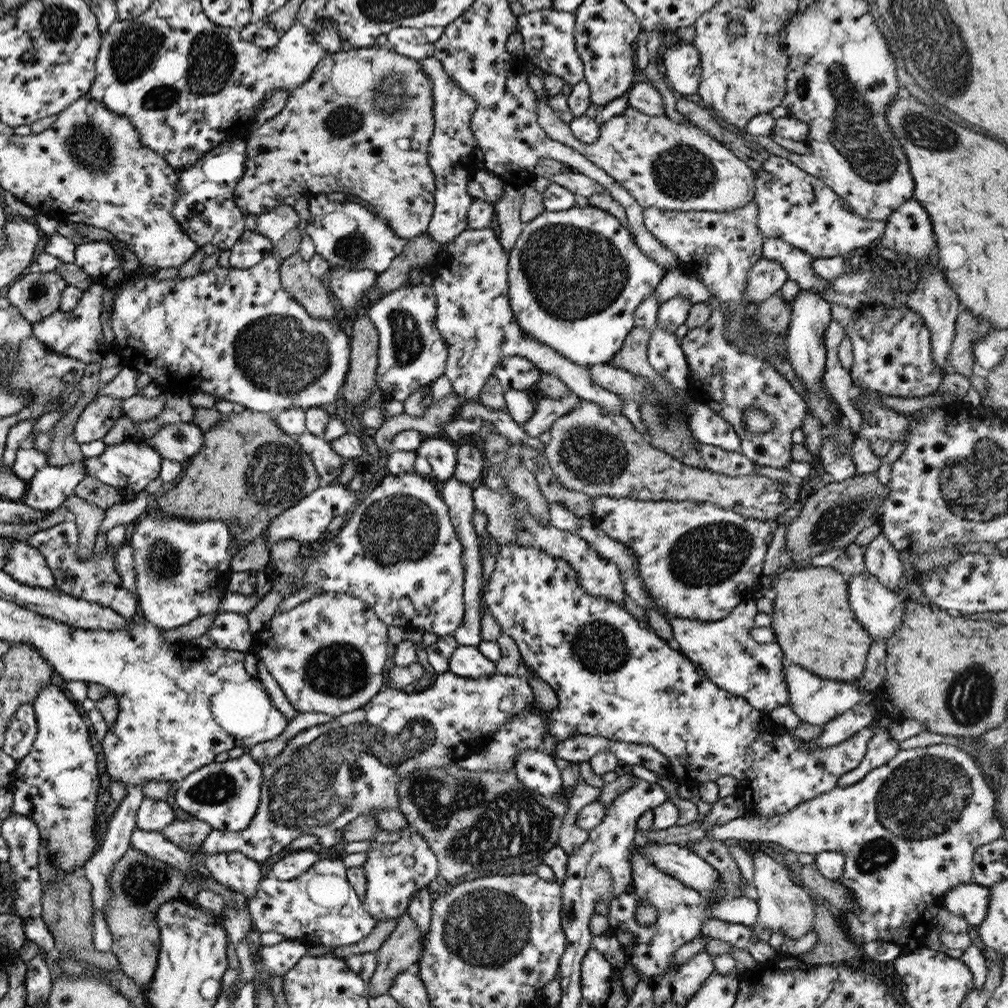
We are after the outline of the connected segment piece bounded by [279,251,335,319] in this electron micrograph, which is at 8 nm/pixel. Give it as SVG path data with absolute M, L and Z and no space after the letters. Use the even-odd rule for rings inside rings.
M298 251L281 260L279 274L283 291L300 304L309 316L319 319L335 318L330 294L320 280L308 271L307 261L299 256Z

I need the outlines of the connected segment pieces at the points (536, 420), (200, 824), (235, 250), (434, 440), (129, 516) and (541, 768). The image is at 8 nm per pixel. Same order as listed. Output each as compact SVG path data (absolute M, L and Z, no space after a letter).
M569 392L561 398L547 398L536 395L534 398L534 411L529 419L521 423L521 430L533 438L545 432L559 416L563 416L569 409L579 403L580 398Z
M190 816L185 820L173 820L159 833L169 842L177 845L183 852L191 854L197 845L202 844L209 831L212 830L207 823Z
M243 228L235 244L228 248L229 268L246 269L252 267L272 252L273 243L265 236Z
M426 436L415 449L417 456L423 456L430 464L431 479L441 485L454 474L457 459L457 443L451 444L446 438Z
M141 490L135 499L130 502L120 502L106 508L103 520L98 525L97 534L107 533L111 528L118 525L131 526L145 515L147 508L147 497L149 494Z
M540 748L523 750L515 754L514 774L523 786L537 794L545 797L559 794L564 786L553 759Z

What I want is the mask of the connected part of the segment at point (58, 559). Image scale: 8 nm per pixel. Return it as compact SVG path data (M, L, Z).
M72 519L59 522L52 528L28 534L25 543L39 550L47 569L53 574L55 589L58 589L60 593L81 598L87 600L87 602L101 604L105 608L111 608L113 612L123 616L123 619L137 618L137 598L133 593L123 588L118 574L113 569L115 550L108 547L108 552L106 546L102 554L97 557L91 556L87 561L79 561L74 556L79 544L79 538Z

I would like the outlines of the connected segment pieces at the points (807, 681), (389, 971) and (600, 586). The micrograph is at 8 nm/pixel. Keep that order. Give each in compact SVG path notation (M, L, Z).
M782 658L781 667L783 667L783 675L785 675L785 683L787 683L787 693L789 693L788 706L797 715L800 721L812 725L824 725L829 719L835 718L838 714L849 710L851 706L857 704L867 704L868 701L876 703L873 696L865 690L858 688L854 682L841 683L825 678L819 678L811 672L807 672L805 668L793 664L791 660Z
M406 912L395 919L395 928L376 950L376 966L366 983L369 997L388 994L393 980L404 970L413 969L418 960L421 944L419 926L413 924Z
M483 485L473 489L472 502L475 510L479 510L487 516L486 530L496 544L502 546L503 543L519 543L520 546L534 546L541 552L561 558L568 563L568 567L572 568L585 594L605 598L607 602L613 602L613 604L623 607L624 588L617 568L607 560L599 558L588 542L579 536L558 530L550 524L547 527L541 527L527 516L524 501L517 498L515 502L511 502L508 495L500 495Z

